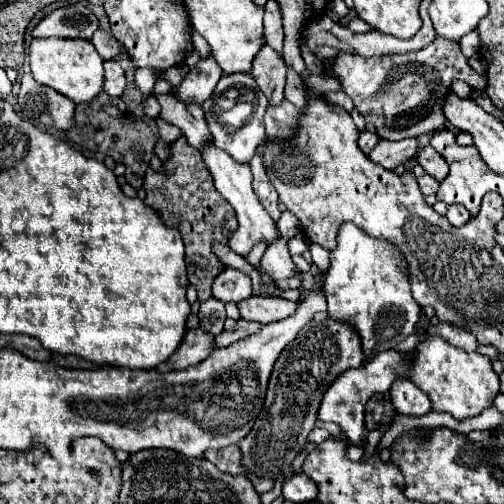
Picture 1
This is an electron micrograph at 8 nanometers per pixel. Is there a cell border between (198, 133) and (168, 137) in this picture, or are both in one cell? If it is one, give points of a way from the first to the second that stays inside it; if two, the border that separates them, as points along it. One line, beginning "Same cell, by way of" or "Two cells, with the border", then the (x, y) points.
Two cells, with the border (160, 118), (179, 127), (179, 129), (181, 129), (182, 131), (182, 136)

